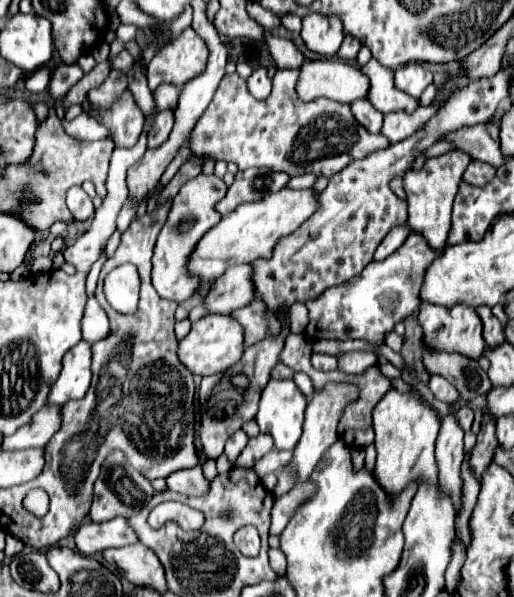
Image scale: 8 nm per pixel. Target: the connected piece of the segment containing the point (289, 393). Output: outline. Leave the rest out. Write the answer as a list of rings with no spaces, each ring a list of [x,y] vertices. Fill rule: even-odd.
[[[269,379],[261,393],[255,421],[261,433],[269,433],[273,437],[277,449],[291,451],[301,437],[305,405],[305,395],[291,379]]]

